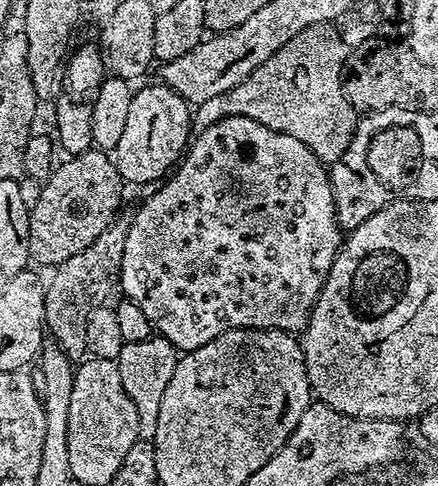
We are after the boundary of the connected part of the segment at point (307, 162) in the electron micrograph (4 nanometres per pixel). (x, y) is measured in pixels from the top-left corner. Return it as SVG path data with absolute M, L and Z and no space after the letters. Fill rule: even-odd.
M231 113L225 119L212 123L200 136L191 140L186 154L178 166L155 188L156 192L136 211L136 216L127 224L126 247L122 256L119 290L124 290L129 300L150 317L153 328L163 338L175 345L177 352L193 351L218 337L223 331L233 331L235 327L261 327L275 331L303 333L312 320L312 310L316 308L318 297L324 288L326 277L340 252L342 228L336 216L336 201L332 192L332 176L329 168L298 137L282 131L275 131L258 121Z

